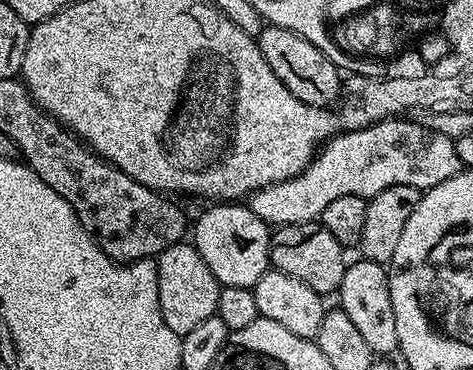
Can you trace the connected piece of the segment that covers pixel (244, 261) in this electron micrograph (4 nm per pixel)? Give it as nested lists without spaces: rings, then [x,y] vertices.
[[[241,202],[214,203],[198,218],[197,225],[194,228],[192,225],[191,228],[191,243],[193,247],[199,250],[203,262],[207,262],[211,274],[215,274],[218,284],[222,286],[252,288],[253,285],[257,284],[262,274],[270,271],[271,268],[269,262],[270,239],[270,225],[266,224],[264,220],[260,220],[248,206]]]

